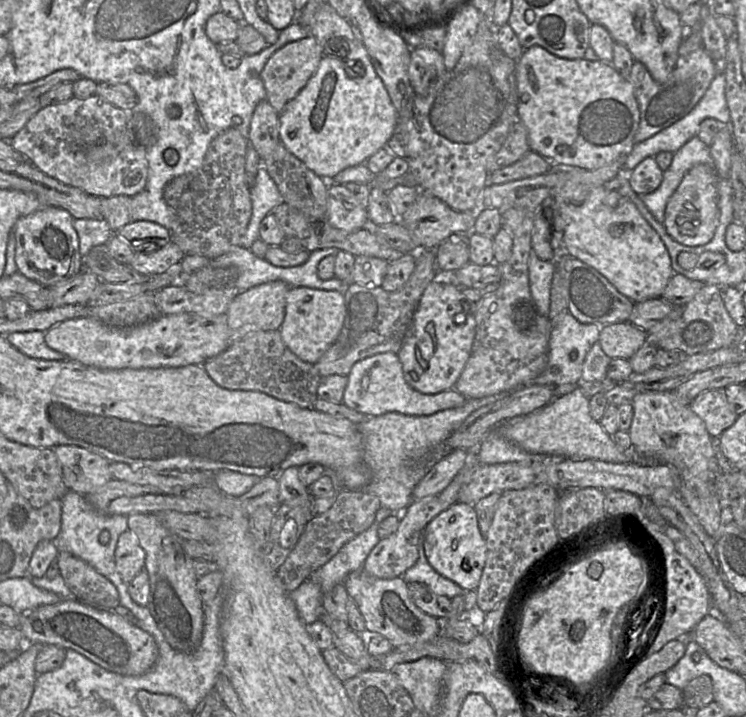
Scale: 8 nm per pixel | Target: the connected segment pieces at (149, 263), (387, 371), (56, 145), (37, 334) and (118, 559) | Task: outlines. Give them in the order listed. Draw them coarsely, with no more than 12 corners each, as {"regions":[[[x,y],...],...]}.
{"regions":[[[173,241],[137,249],[128,265],[142,275],[164,273],[185,256]],[[398,354],[356,362],[343,403],[369,417],[427,416],[467,400],[455,388],[423,394]],[[98,95],[41,108],[9,141],[100,198],[133,196],[148,160],[130,112]],[[43,331],[13,332],[5,337],[30,358],[67,359],[46,344]],[[129,529],[114,558],[126,584],[145,568],[145,551]]]}

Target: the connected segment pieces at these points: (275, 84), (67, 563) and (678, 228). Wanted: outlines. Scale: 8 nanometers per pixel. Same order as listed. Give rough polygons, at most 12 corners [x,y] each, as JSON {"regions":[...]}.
{"regions":[[[312,34],[287,43],[261,72],[279,114],[317,71]],[[66,551],[56,561],[79,601],[107,610],[120,605],[116,587]],[[714,167],[684,175],[663,225],[686,246],[712,240],[719,222]]]}

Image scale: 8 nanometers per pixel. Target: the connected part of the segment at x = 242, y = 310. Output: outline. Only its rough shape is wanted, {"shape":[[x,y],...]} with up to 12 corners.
{"shape":[[290,286],[239,292],[225,313],[229,346],[281,327]]}

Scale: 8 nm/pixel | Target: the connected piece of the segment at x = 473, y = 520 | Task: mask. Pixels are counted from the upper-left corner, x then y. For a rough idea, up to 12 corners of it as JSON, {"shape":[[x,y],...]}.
{"shape":[[456,502],[424,529],[436,572],[476,590],[487,545],[474,506]]}

